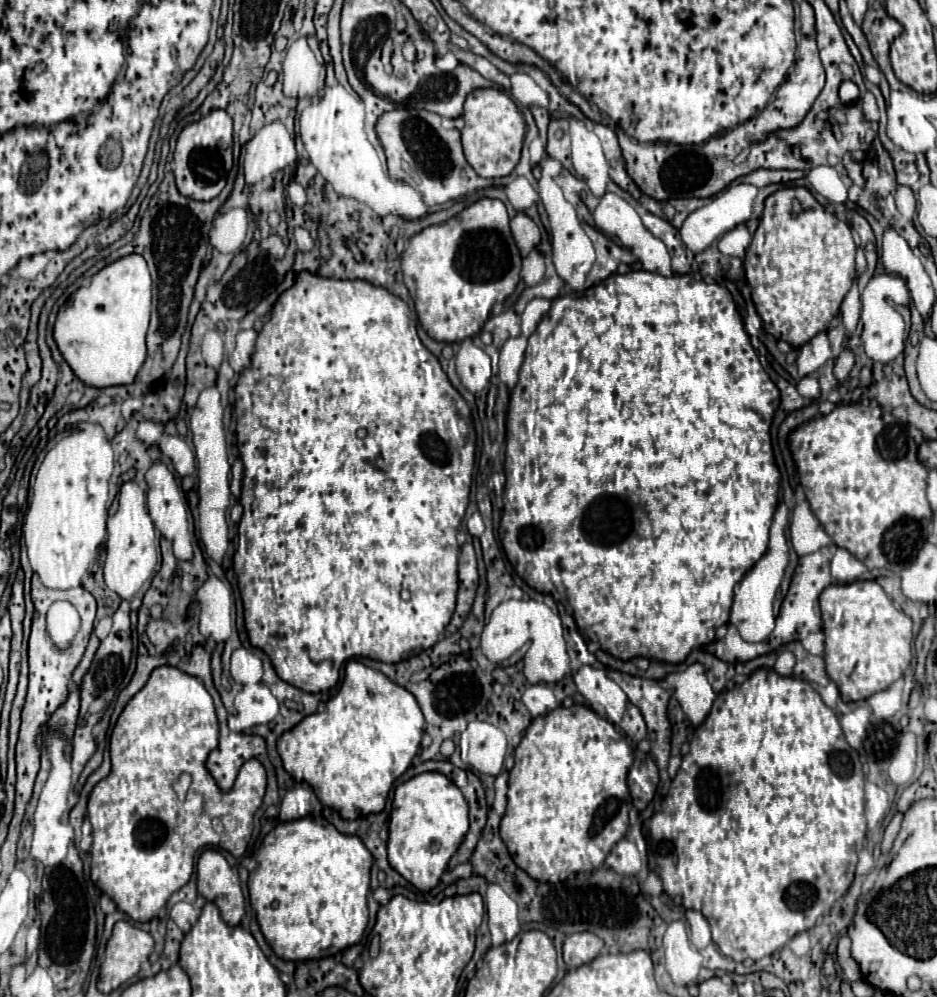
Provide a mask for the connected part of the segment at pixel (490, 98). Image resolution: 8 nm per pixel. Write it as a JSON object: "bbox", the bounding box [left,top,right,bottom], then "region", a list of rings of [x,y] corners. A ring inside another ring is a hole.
{"bbox":[462,88,526,178],"region":[[[478,88],[464,102],[462,148],[474,172],[482,178],[508,176],[520,160],[526,124],[510,96],[498,88]]]}

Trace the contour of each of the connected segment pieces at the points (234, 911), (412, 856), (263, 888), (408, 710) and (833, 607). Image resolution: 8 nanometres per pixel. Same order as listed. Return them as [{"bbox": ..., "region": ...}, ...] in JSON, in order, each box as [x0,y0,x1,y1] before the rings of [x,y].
[{"bbox":[196,850,244,926],"region":[[[204,850],[196,864],[198,894],[214,902],[220,908],[222,918],[236,926],[244,916],[244,896],[240,890],[240,878],[230,868],[226,858],[216,850]]]},{"bbox":[388,772,468,890],"region":[[[424,772],[394,790],[388,824],[388,862],[418,890],[432,890],[468,832],[468,804],[458,786],[440,772]]]},{"bbox":[248,818,372,960],"region":[[[300,818],[294,822],[282,822],[266,834],[258,852],[256,868],[250,872],[248,890],[250,904],[256,912],[260,930],[272,950],[284,960],[314,960],[334,956],[340,950],[360,942],[368,924],[366,896],[370,890],[370,866],[372,854],[358,836],[338,832],[324,818]]]},{"bbox":[278,659,424,820],"region":[[[351,659],[345,665],[344,682],[338,694],[326,702],[324,710],[326,714],[310,714],[292,730],[280,736],[278,754],[284,762],[284,770],[294,780],[308,782],[318,800],[338,810],[346,820],[382,812],[394,780],[406,772],[420,746],[424,716],[418,708],[416,698],[402,686],[390,682],[382,672]]]},{"bbox":[820,580,912,702],"region":[[[874,580],[832,584],[820,594],[826,628],[826,672],[838,684],[844,702],[864,700],[896,682],[912,660],[912,620],[896,610]]]}]

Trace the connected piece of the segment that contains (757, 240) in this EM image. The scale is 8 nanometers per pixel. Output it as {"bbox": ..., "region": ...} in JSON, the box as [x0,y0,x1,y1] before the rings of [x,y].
{"bbox":[744,188,856,348],"region":[[[782,188],[768,196],[762,220],[744,258],[746,280],[752,288],[752,300],[762,318],[764,330],[776,340],[784,340],[794,348],[804,346],[818,332],[824,332],[838,314],[842,298],[854,282],[854,256],[856,246],[850,226],[844,220],[838,220],[834,214],[826,212],[806,188]]]}

